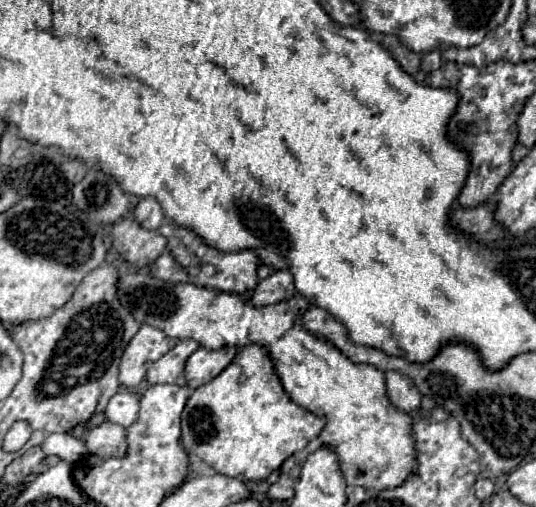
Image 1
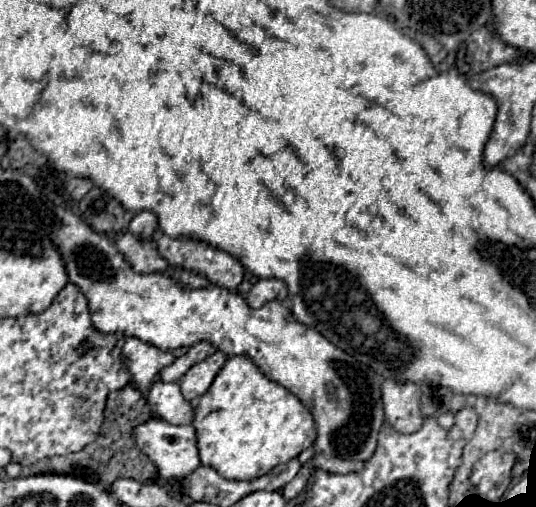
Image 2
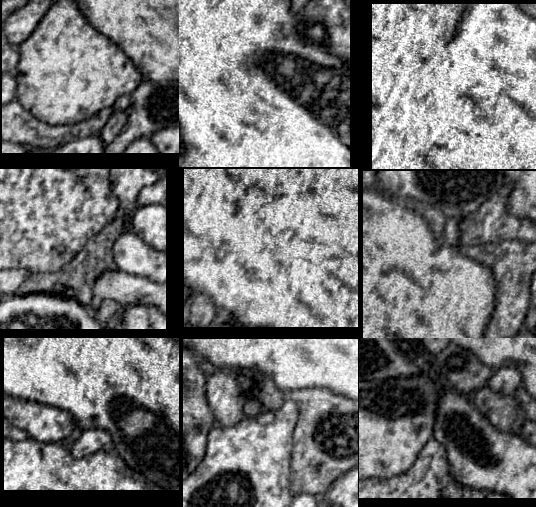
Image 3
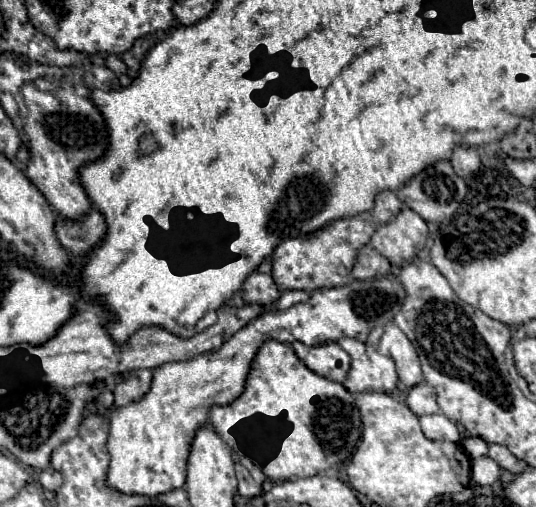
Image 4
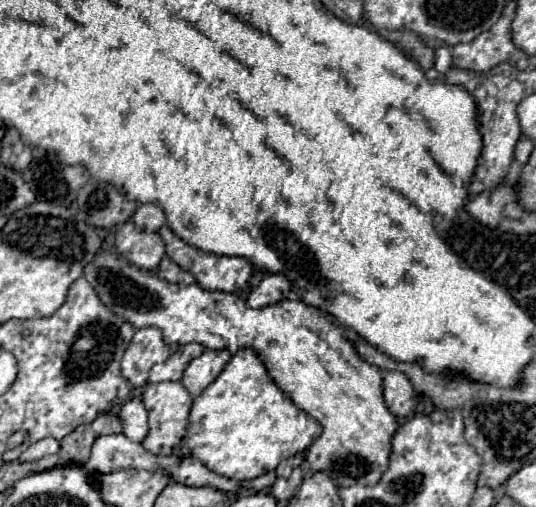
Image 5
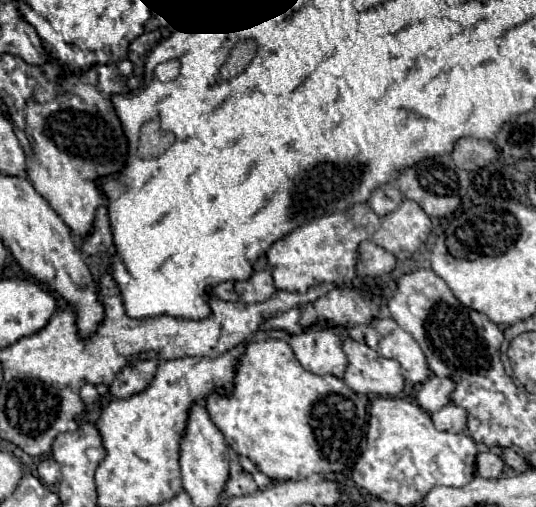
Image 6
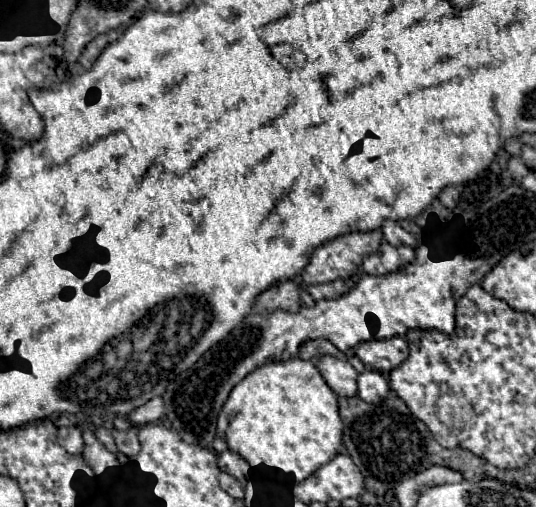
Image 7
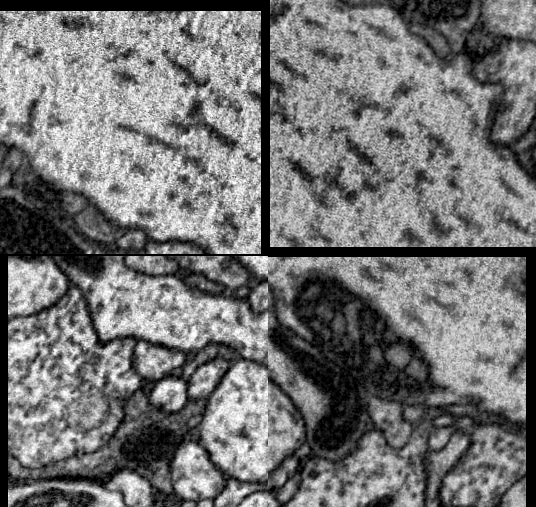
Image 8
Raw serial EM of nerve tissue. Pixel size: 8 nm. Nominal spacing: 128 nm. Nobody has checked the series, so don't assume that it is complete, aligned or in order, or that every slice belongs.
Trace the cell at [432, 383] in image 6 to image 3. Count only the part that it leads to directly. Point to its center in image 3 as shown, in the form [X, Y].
[130, 256]

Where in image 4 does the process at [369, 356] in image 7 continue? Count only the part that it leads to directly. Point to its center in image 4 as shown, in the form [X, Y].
[388, 340]

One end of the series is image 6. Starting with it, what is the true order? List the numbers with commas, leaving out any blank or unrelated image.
6, 4, 1, 5, 3, 2, 8, 7

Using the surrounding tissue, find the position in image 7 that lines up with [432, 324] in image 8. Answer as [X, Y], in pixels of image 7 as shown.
[92, 321]

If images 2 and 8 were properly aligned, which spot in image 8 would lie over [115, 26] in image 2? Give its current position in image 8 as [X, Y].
[107, 36]

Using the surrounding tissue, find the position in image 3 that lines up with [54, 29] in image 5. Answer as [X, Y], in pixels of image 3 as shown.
[238, 187]

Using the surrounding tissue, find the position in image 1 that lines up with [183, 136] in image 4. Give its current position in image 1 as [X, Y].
[352, 136]

